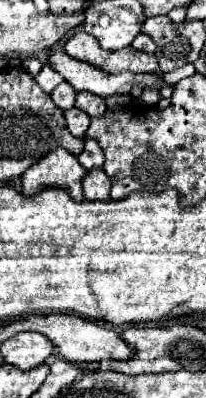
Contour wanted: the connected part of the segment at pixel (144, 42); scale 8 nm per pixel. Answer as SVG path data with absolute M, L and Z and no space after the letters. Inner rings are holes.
M139 33L135 39L133 39L133 43L131 43L135 49L139 49L139 51L149 51L149 53L153 53L155 51L155 41L151 39L151 37L147 37L145 33Z

